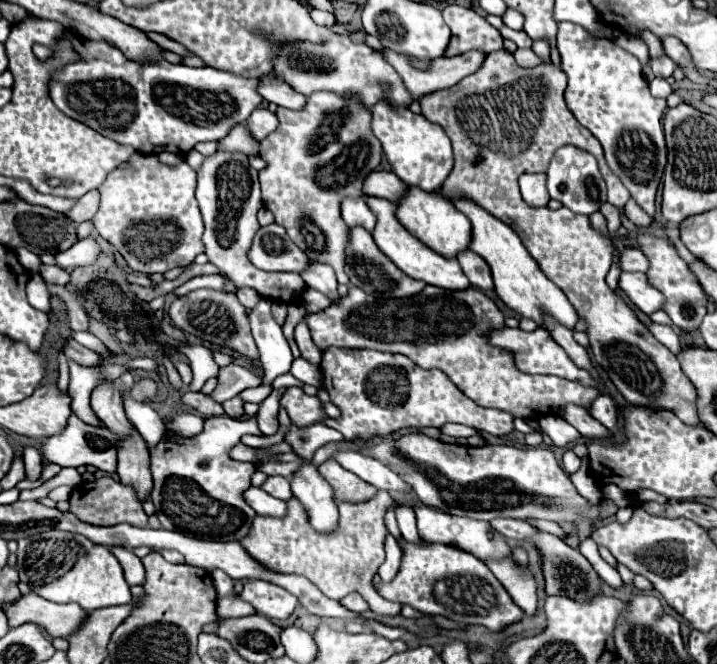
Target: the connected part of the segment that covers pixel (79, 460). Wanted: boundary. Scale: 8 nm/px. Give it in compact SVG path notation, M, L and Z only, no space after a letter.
M76 415L68 419L68 425L64 431L52 435L42 443L42 455L46 461L56 463L60 467L80 467L80 465L92 465L100 471L114 473L116 471L116 439L114 433L110 433L106 427L90 427L82 423Z

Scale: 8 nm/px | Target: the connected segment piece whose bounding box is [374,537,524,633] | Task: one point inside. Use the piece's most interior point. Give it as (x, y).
(437, 579)

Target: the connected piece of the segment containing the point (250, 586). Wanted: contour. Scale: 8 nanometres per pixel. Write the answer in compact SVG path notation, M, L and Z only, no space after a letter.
M254 579L248 581L244 585L244 591L240 595L244 601L248 601L256 613L276 621L276 619L288 619L294 611L294 607L298 605L298 599L288 593L286 589L270 583L270 581L262 581L262 579Z

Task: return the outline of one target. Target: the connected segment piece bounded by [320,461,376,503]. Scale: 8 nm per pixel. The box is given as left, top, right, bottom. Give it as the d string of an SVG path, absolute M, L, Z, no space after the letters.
M326 461L320 465L320 473L328 479L328 483L334 487L336 501L348 501L358 503L364 499L370 499L376 493L376 487L368 485L366 481L358 479L354 473L344 471L336 461Z

